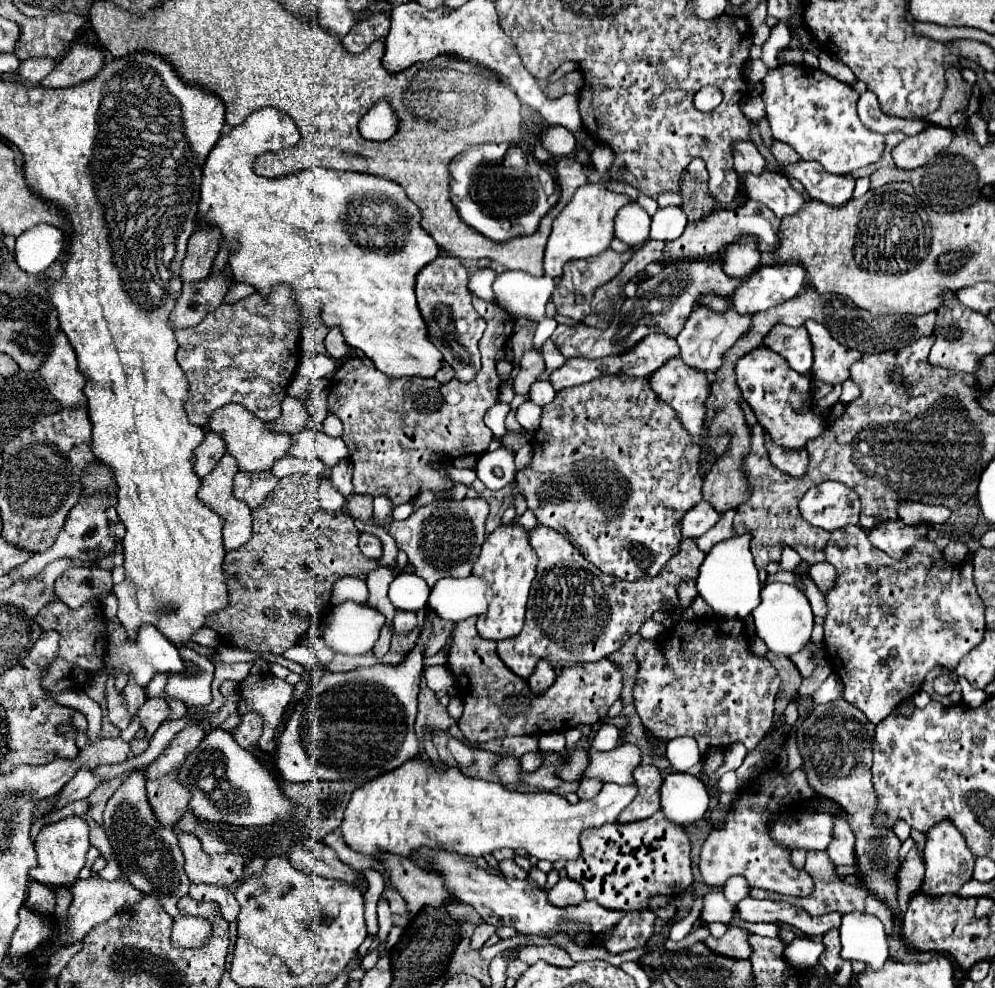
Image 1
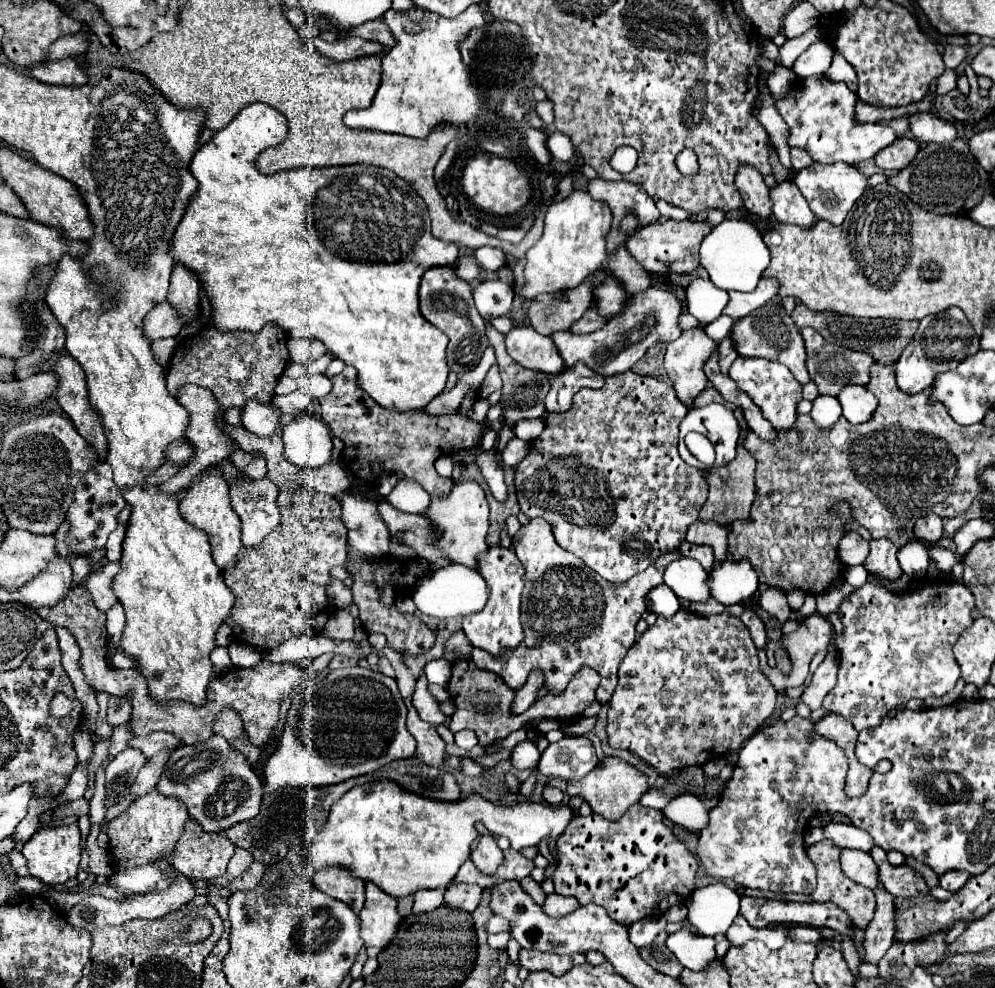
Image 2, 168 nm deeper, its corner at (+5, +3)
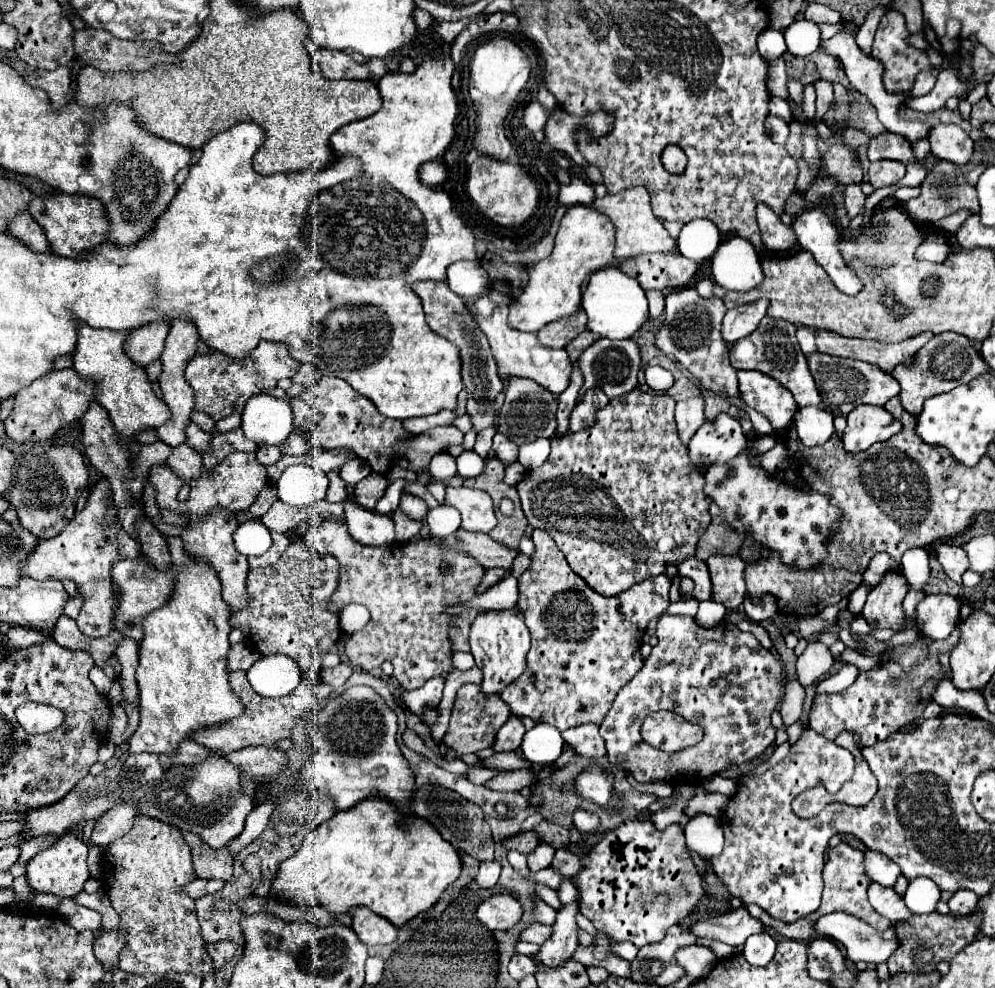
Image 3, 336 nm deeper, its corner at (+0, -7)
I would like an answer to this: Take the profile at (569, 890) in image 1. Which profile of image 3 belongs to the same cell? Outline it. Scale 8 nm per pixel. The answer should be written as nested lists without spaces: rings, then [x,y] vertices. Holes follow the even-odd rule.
[[[577,904],[563,906],[557,912],[557,920],[553,924],[553,936],[545,944],[541,944],[541,950],[533,956],[537,962],[541,962],[547,968],[559,968],[565,962],[569,962],[577,950]]]

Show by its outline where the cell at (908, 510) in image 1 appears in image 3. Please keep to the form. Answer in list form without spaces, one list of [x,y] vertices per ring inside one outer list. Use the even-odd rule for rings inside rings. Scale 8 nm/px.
[[[935,542],[933,544],[935,548],[935,554],[937,554],[937,560],[941,562],[945,574],[957,582],[961,586],[961,576],[969,570],[969,558],[967,558],[967,552],[959,546],[949,546],[945,542]]]

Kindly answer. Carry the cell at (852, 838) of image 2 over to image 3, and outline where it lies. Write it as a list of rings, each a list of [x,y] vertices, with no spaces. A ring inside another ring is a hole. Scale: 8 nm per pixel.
[[[867,850],[865,864],[867,864],[867,874],[871,874],[873,882],[877,882],[881,886],[895,886],[897,878],[901,876],[899,866],[895,866],[895,862],[883,858],[883,854],[875,854],[875,852]]]

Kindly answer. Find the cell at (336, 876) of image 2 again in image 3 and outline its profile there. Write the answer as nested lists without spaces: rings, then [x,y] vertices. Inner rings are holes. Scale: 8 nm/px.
[[[353,910],[353,932],[363,944],[391,944],[397,940],[399,930],[385,918],[377,918],[371,910]]]

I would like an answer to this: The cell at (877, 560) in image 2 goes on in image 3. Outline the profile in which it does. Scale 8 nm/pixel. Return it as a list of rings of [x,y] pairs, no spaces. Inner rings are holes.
[[[887,574],[887,580],[883,580],[879,586],[875,586],[875,590],[869,592],[861,616],[865,618],[865,622],[877,628],[903,630],[907,616],[901,602],[907,590],[909,586],[901,578],[901,574]]]

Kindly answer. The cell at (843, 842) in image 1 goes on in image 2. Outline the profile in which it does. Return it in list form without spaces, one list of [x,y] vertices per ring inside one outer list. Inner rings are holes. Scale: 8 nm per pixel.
[[[842,848],[840,864],[848,878],[856,880],[858,884],[866,888],[878,888],[878,866],[874,864],[868,852]]]

